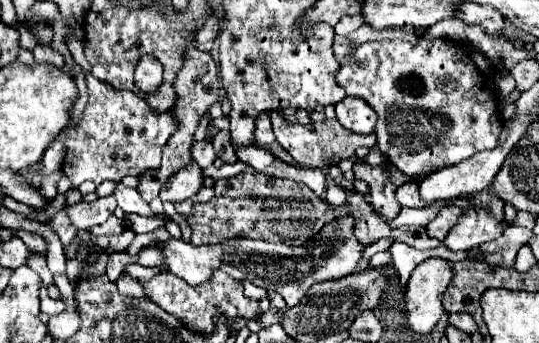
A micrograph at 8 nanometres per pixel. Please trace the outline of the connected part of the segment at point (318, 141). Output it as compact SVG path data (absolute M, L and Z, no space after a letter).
M273 109L273 111L267 111L267 113L269 113L271 127L273 127L273 133L275 133L277 141L281 143L281 147L285 151L289 151L293 155L293 159L297 161L299 167L329 169L331 165L353 157L359 147L373 147L377 143L375 133L371 133L371 135L349 133L349 129L341 127L337 119L323 119L319 123L315 123L315 125L289 125L279 111Z

